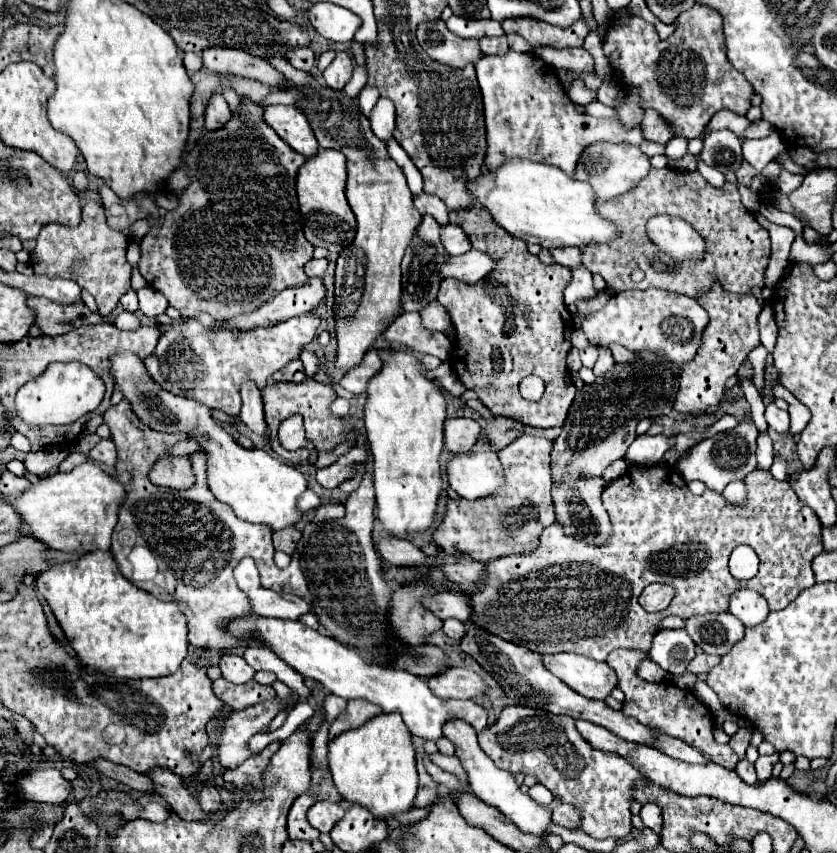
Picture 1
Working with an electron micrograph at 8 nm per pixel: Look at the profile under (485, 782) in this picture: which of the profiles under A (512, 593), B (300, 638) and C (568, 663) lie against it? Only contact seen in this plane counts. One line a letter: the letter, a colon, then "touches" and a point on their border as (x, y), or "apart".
A: apart
B: touches (461, 719)
C: apart

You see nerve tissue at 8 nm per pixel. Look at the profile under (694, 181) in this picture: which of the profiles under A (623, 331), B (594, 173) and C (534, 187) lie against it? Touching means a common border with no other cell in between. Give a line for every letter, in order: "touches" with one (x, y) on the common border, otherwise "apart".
A: touches (657, 287)
B: touches (625, 192)
C: touches (606, 220)

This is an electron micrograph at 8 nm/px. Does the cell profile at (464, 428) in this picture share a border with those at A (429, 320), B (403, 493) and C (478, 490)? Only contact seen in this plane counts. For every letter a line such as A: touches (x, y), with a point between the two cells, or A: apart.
A: apart
B: touches (443, 434)
C: touches (460, 452)

